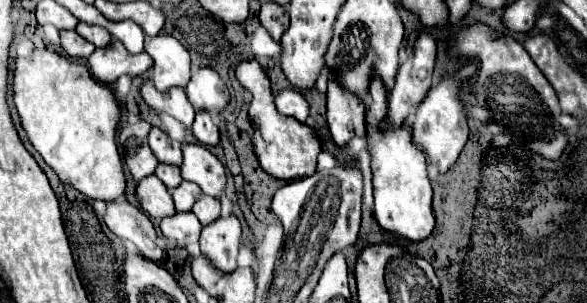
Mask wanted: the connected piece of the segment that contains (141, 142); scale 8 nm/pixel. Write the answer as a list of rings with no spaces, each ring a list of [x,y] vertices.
[[[147,121],[129,123],[119,129],[119,145],[125,151],[125,165],[135,181],[151,175],[157,167],[157,159],[147,145],[149,129],[151,125]]]

